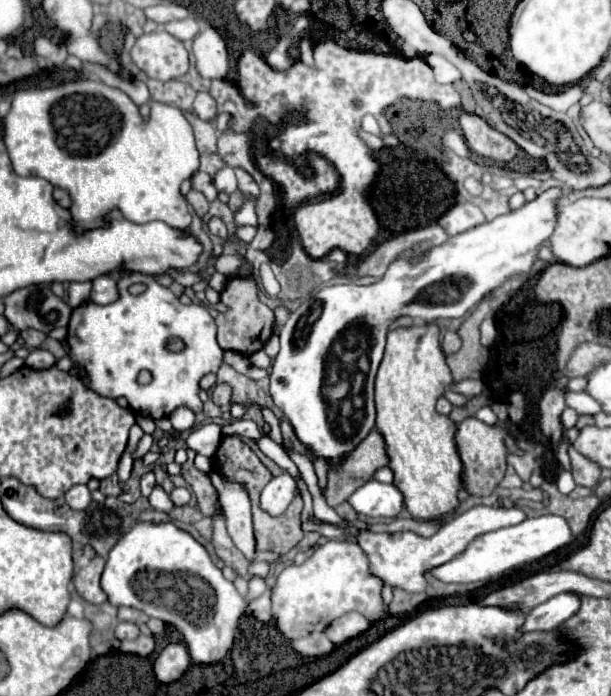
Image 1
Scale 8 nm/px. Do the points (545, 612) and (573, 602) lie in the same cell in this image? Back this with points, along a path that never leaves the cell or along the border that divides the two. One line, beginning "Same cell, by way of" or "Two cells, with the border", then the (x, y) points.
Same cell, by way of (558, 606)

